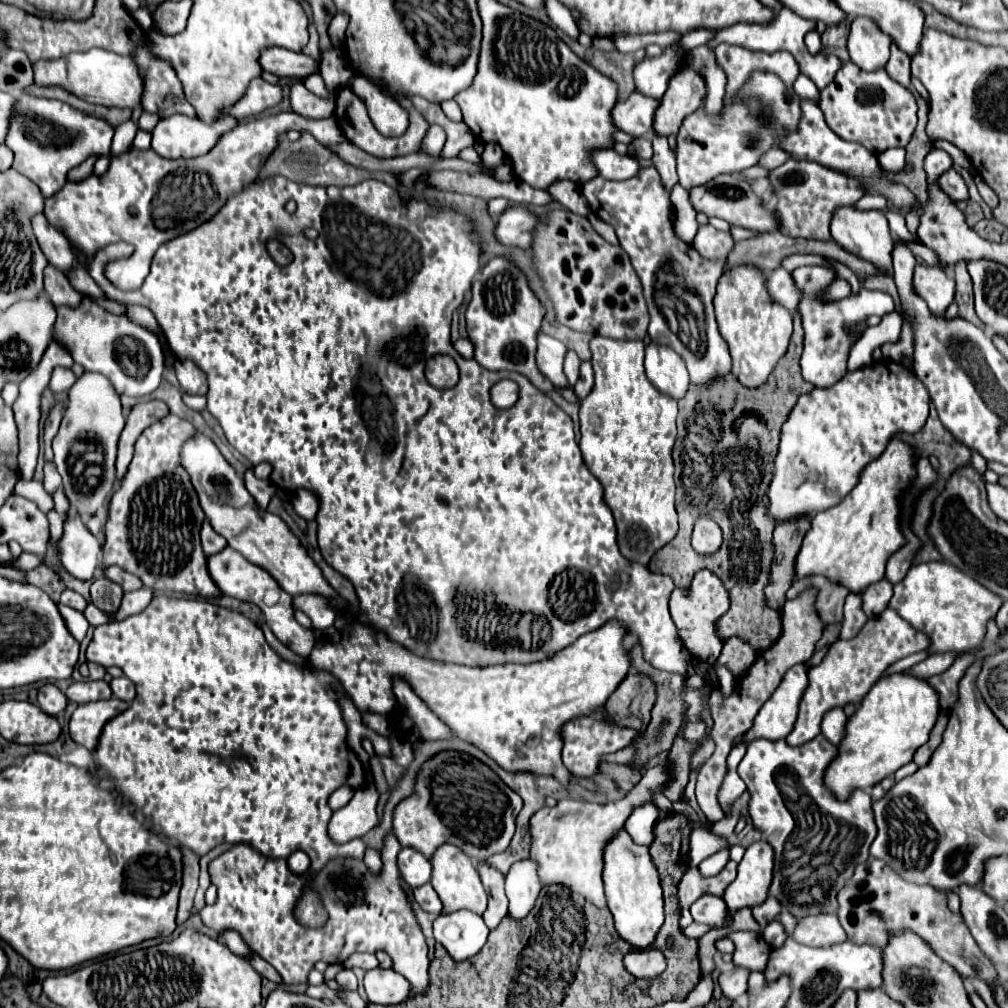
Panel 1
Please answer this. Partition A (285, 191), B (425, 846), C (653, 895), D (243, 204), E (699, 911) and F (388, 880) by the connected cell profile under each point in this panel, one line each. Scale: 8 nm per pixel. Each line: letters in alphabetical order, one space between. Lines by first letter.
A D
B
C
E
F

